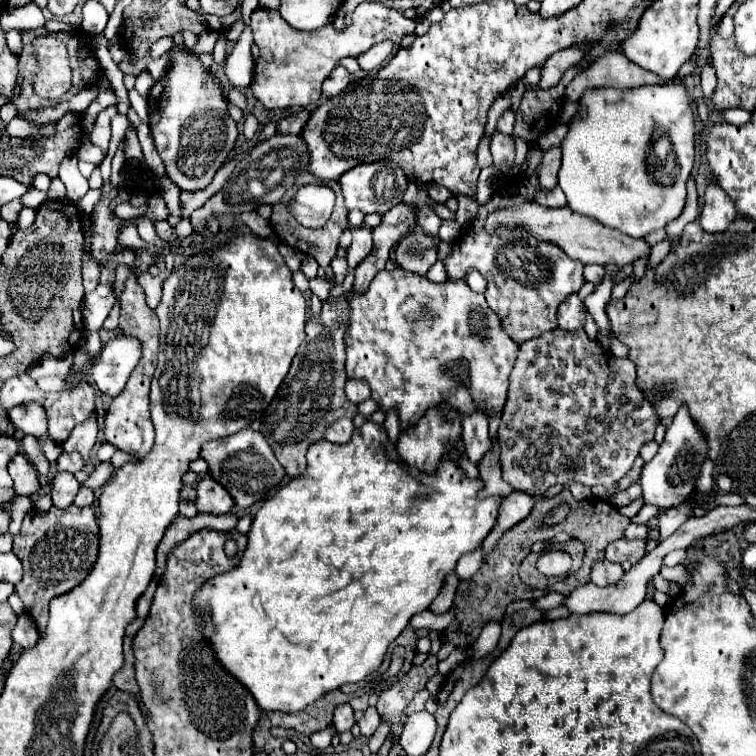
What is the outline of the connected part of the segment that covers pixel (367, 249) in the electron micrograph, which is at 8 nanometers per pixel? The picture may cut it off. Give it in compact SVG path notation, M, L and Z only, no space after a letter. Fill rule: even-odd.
M364 226L353 229L353 243L351 243L351 247L347 249L347 263L349 263L349 267L357 267L357 265L367 257L367 253L371 253L372 248L372 229ZM363 233L367 235L365 239L361 237Z

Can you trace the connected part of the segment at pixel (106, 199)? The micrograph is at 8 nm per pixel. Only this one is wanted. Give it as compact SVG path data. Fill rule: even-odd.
M105 183L103 197L95 207L95 213L91 219L95 221L93 227L93 259L97 263L103 263L109 255L117 251L117 235L119 235L119 219L109 213L109 203L117 195L119 189Z

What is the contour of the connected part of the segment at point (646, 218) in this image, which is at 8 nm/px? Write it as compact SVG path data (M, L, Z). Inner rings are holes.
M679 81L663 85L641 85L633 89L591 87L579 99L579 111L569 123L569 131L561 143L563 163L559 169L559 187L567 197L567 205L581 215L595 217L607 227L619 229L631 237L643 237L655 229L665 227L677 219L685 207L685 183L691 175L695 161L695 113L687 89ZM655 127L661 127L673 143L673 151L665 167L657 167L657 173L649 173L647 157L651 155L649 143L653 143Z

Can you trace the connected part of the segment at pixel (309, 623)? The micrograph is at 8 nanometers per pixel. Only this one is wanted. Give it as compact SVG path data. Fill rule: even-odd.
M365 421L361 429L355 429L353 439L349 443L337 445L329 443L325 439L313 443L307 451L307 469L299 477L291 479L287 485L283 485L271 499L267 499L261 509L257 511L251 531L249 531L249 543L243 553L243 559L239 567L231 569L229 573L217 575L209 579L195 595L195 607L199 611L207 611L209 623L203 625L203 635L209 643L213 643L217 659L223 663L223 667L237 677L255 697L259 709L263 711L283 711L283 713L295 713L303 707L311 705L315 699L323 697L327 691L339 689L343 683L357 683L365 679L369 673L377 671L389 643L397 639L397 635L409 625L409 619L415 613L425 611L431 601L439 595L447 575L455 571L455 565L461 555L475 551L483 539L489 535L489 531L495 527L501 497L477 497L477 493L483 489L483 481L471 479L465 475L465 471L449 459L449 445L447 451L433 475L425 475L421 471L409 469L405 465L395 449L395 443L389 441L387 431L383 425Z

